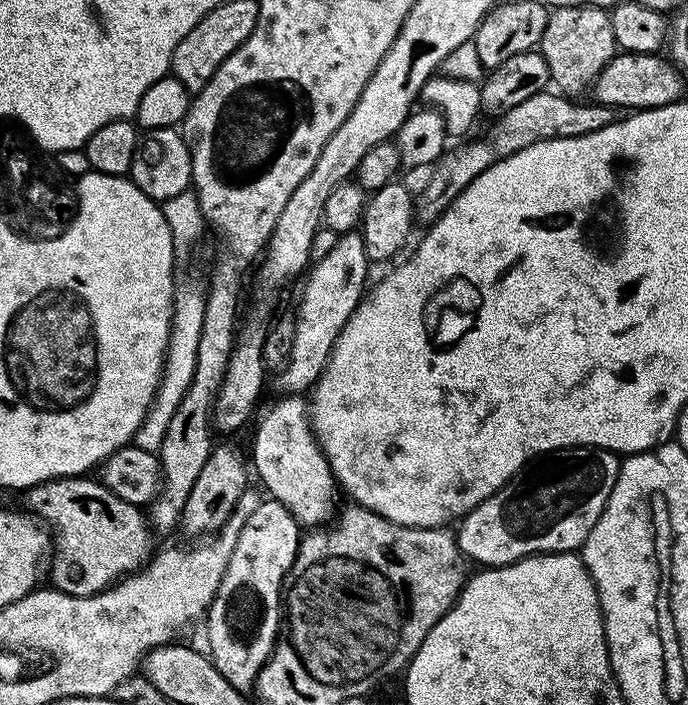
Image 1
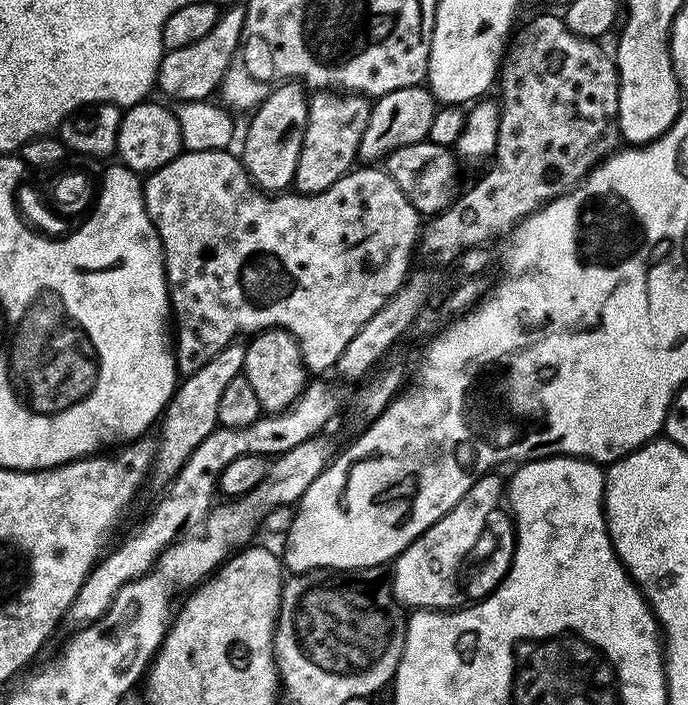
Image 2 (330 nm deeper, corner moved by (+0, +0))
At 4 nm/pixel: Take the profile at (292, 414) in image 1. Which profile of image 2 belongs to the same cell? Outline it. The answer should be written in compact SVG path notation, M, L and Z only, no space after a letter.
M268 328L257 332L247 341L244 350L243 376L258 393L258 402L265 413L283 412L304 393L310 373L304 366L300 347L289 332L281 328Z

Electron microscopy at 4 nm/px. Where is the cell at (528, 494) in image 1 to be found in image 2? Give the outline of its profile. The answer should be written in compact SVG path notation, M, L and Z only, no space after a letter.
M496 474L481 476L452 507L451 515L434 522L424 535L403 548L390 568L390 583L396 601L408 610L455 609L461 603L460 571L468 564L469 578L476 579L480 552L496 567L492 572L493 581L503 580L512 565L512 555L516 553L514 525L502 507L505 496L503 479L500 481Z

